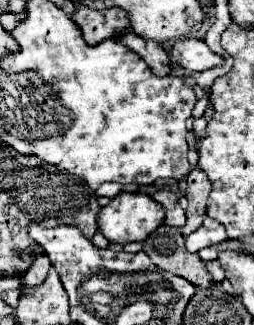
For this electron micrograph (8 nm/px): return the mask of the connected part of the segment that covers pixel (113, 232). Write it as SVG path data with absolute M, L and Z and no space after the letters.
M121 192L99 212L97 224L113 244L143 242L165 222L165 210L147 194Z

